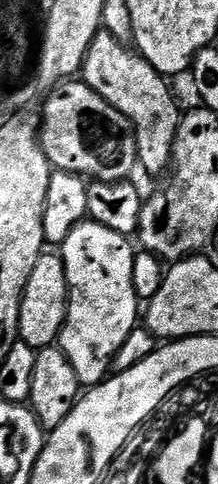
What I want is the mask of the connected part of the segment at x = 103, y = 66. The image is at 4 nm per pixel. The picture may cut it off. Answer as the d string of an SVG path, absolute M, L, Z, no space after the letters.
M104 29L88 46L82 68L82 82L130 120L136 136L139 166L145 167L152 175L160 175L163 171L165 174L172 165L174 137L182 118L182 110L168 88L169 80L159 75L154 65L150 65L150 61L146 61L139 51Z

